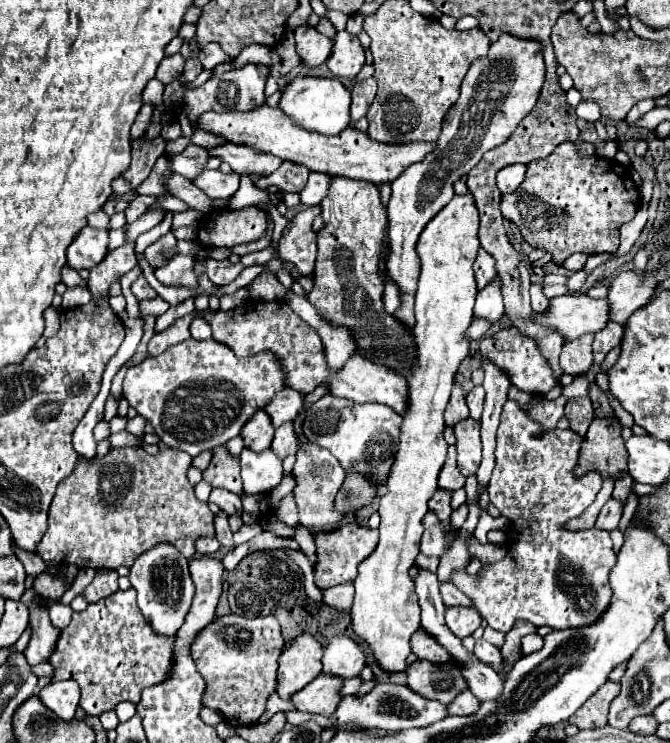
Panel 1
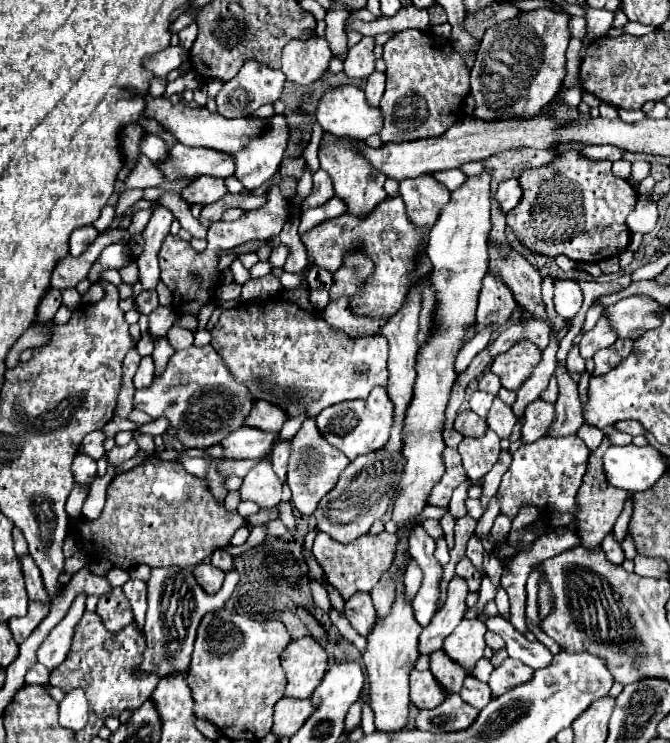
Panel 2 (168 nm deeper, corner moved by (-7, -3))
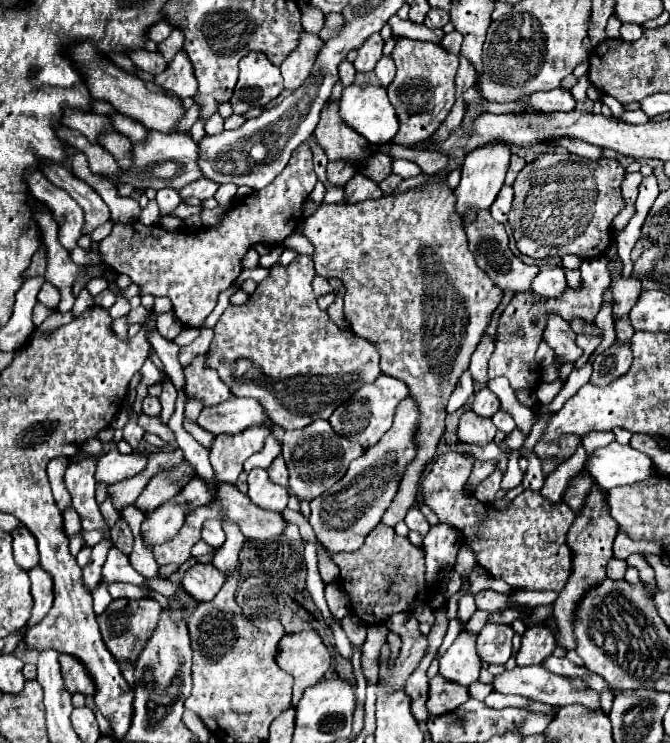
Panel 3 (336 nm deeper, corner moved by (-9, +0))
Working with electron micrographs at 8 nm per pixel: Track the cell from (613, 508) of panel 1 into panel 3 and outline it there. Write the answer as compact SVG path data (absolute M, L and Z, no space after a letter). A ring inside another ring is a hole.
M612 558L612 560L610 560L610 564L608 564L608 576L610 576L612 580L622 580L622 578L624 578L626 568L628 568L628 564L626 564L626 562Z

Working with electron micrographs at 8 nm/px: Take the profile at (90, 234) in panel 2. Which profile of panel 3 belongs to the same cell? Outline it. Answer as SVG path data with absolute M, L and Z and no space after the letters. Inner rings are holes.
M30 172L30 176L26 176L26 182L30 184L30 194L52 210L54 220L62 220L62 224L58 224L60 244L66 250L76 248L76 242L82 236L82 226L84 226L82 208L70 198L66 190L48 182L42 172Z

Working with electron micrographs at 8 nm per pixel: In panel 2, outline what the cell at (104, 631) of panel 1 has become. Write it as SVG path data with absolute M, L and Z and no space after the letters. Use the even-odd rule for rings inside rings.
M86 611L80 619L80 623L76 625L76 633L74 633L74 641L72 647L64 659L64 663L60 663L60 667L56 667L56 671L52 671L50 675L50 685L60 687L62 691L70 691L74 687L82 687L90 707L94 709L94 713L98 715L98 719L106 719L106 717L118 717L122 711L136 711L136 707L140 707L156 689L160 677L158 675L144 675L140 671L140 659L144 659L144 647L146 647L146 639L144 633L138 629L136 621L132 621L132 625L120 629L118 633L112 633L104 627L102 619L96 613Z

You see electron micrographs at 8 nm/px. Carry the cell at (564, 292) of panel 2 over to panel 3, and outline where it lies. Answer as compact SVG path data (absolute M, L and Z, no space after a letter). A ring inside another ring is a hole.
M546 268L540 270L538 276L532 280L532 292L536 292L538 296L546 296L546 298L558 298L566 288L566 278L564 278L564 270L562 268Z

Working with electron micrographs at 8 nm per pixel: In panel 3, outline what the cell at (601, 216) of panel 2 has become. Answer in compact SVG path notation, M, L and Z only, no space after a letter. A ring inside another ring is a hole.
M548 152L540 154L534 162L526 164L514 182L514 204L508 216L508 224L512 228L512 236L516 240L516 248L532 258L548 258L548 256L564 256L574 254L582 260L606 256L612 244L610 222L624 208L620 184L624 180L624 168L610 158L588 160L570 152Z

